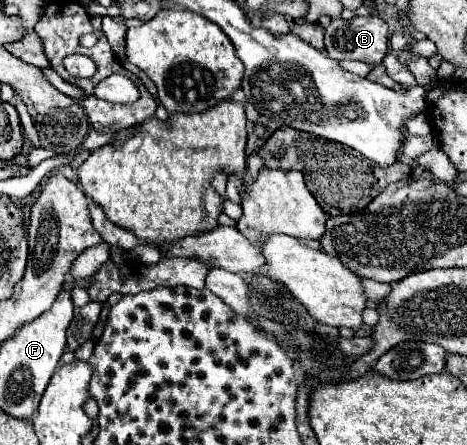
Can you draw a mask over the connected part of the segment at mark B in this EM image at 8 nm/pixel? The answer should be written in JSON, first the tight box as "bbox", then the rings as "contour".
{"bbox":[326,16,388,66],"contour":[[[354,16],[352,20],[336,18],[326,28],[326,52],[334,60],[360,60],[378,66],[388,52],[388,26],[380,16]]]}

